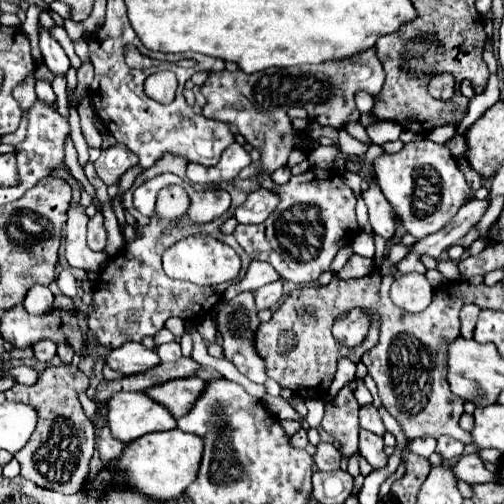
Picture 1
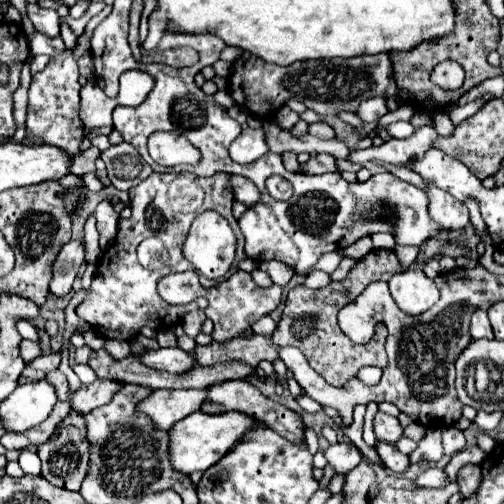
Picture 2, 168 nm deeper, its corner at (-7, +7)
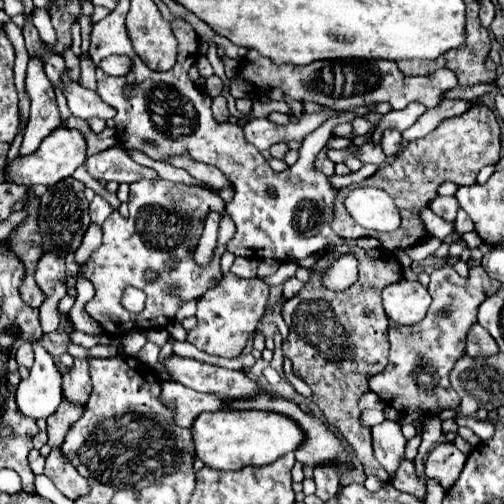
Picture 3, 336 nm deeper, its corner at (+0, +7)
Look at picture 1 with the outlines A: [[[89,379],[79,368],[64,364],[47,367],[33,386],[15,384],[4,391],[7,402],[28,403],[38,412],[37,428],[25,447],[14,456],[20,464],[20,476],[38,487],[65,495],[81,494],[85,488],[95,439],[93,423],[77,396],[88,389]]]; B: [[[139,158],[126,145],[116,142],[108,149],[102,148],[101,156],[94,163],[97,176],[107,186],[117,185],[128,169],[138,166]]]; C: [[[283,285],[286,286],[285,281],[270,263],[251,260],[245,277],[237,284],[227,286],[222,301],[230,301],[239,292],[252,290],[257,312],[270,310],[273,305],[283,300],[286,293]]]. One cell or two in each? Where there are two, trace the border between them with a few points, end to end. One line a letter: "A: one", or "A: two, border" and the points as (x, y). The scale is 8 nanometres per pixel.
A: one
B: one
C: two, border (281, 280), (271, 281), (253, 291)

